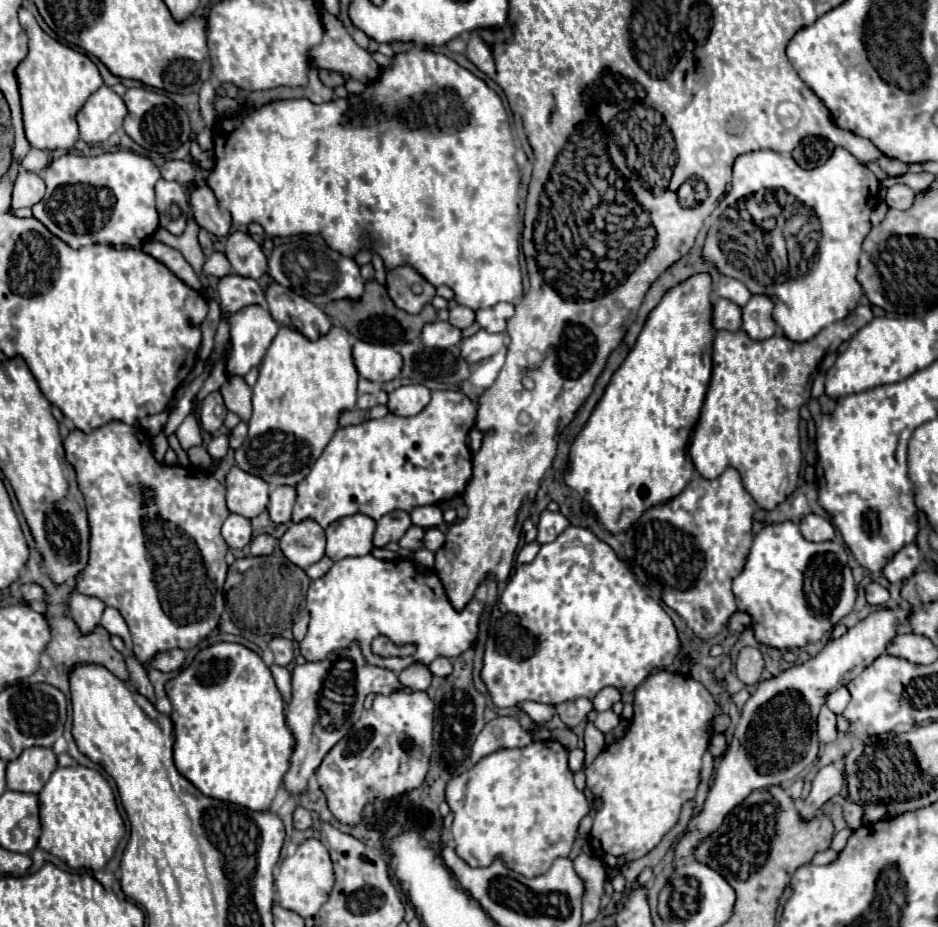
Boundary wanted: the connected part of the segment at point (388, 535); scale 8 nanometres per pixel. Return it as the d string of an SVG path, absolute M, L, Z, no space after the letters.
M395 510L385 514L379 522L377 522L377 530L375 530L375 546L387 546L393 542L399 542L403 538L403 534L407 532L407 528L411 526L409 514L403 510Z

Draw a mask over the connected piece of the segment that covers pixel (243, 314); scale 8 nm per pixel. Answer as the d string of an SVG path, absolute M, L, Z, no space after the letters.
M245 306L239 314L229 318L229 354L225 360L225 368L229 376L245 376L253 366L259 366L271 340L279 332L279 324L269 316L269 310L263 306Z

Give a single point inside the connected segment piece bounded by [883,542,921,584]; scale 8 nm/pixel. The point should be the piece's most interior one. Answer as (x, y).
(903, 565)

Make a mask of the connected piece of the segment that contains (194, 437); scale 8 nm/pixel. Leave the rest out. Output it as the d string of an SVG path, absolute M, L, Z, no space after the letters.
M189 414L183 424L179 426L179 444L183 450L189 450L193 446L201 446L203 438L201 438L201 428L199 428L199 422L193 414Z

